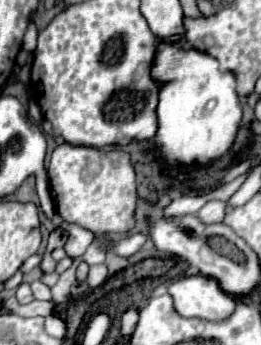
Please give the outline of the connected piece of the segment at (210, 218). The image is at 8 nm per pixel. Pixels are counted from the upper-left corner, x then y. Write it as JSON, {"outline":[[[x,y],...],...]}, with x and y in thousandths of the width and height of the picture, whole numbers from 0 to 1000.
{"outline":[[[805,580],[789,586],[766,614],[759,614],[759,632],[782,643],[782,649],[835,649],[858,638],[858,620],[866,620],[866,586],[843,586],[843,580]]]}

